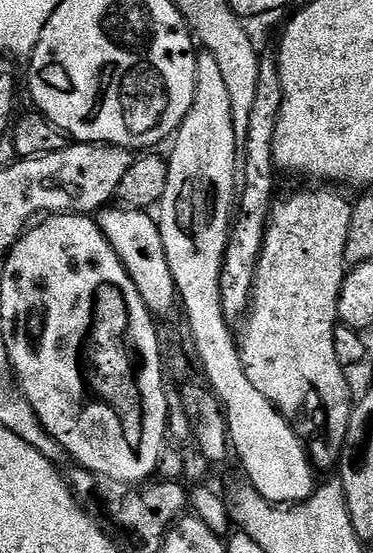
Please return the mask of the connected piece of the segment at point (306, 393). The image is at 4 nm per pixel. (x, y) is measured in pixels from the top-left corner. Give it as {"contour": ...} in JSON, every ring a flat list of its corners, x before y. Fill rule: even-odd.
{"contour":[[308,186,305,192,292,192,289,196,282,195,273,203,268,218,267,232,263,240,263,248,257,262,256,281,253,283,251,307,248,309,246,319,243,321,244,333,239,333,238,343,242,366,246,370,246,378,259,392,269,400,274,407,286,418,286,422,296,432,296,437,306,445,308,459,317,469,335,469,340,462,342,446,346,442,346,426,352,413,354,395,348,389,349,373,338,362,338,354,334,354,334,334,338,327,338,298,342,290,342,282,346,275,344,255,346,254,346,234,350,230,352,217,352,204,340,192,331,192,328,186]]}

